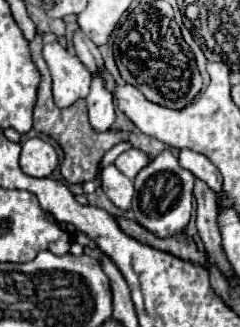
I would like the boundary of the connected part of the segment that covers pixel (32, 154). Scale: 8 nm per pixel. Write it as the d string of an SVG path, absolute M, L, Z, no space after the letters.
M30 138L22 144L20 168L24 174L32 178L46 178L52 174L56 166L58 166L58 156L48 142L40 138Z

